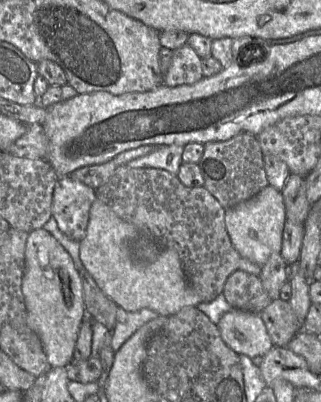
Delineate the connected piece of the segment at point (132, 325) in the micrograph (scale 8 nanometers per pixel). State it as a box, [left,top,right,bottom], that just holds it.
[111,307,160,351]

